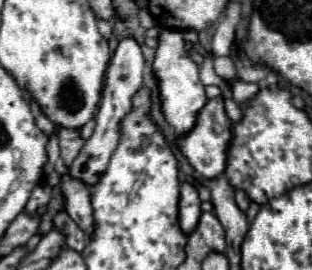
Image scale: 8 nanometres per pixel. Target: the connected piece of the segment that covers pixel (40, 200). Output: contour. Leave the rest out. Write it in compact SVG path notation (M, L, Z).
M47 183L37 185L37 187L33 189L33 193L31 193L31 199L29 199L29 203L27 203L25 209L27 209L27 211L35 211L37 207L47 205L47 203L51 201L51 191L53 191L53 187L47 185Z

